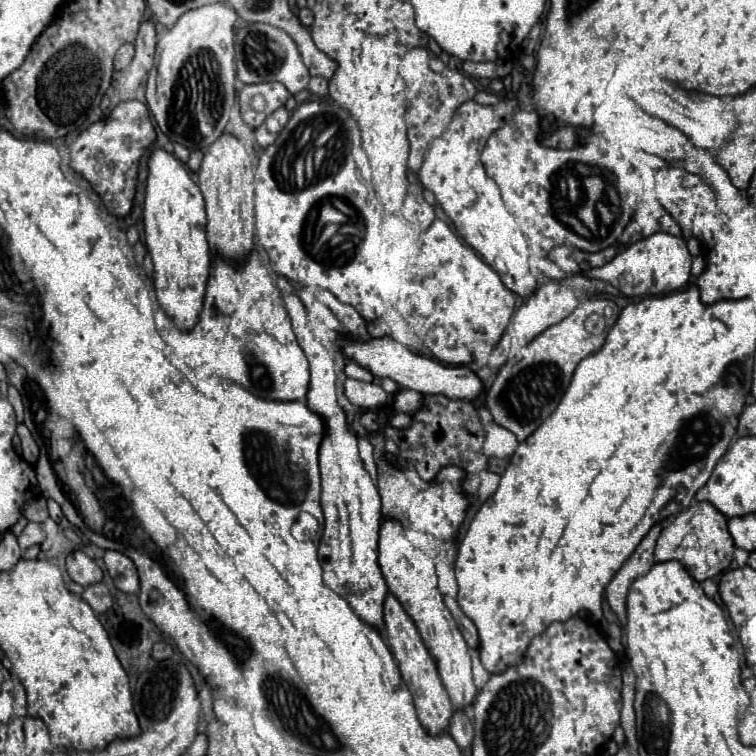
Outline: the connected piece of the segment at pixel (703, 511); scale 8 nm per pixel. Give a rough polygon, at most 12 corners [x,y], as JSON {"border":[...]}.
{"border":[[694,502],[664,526],[656,562],[678,560],[702,582],[728,570],[726,516]]}

